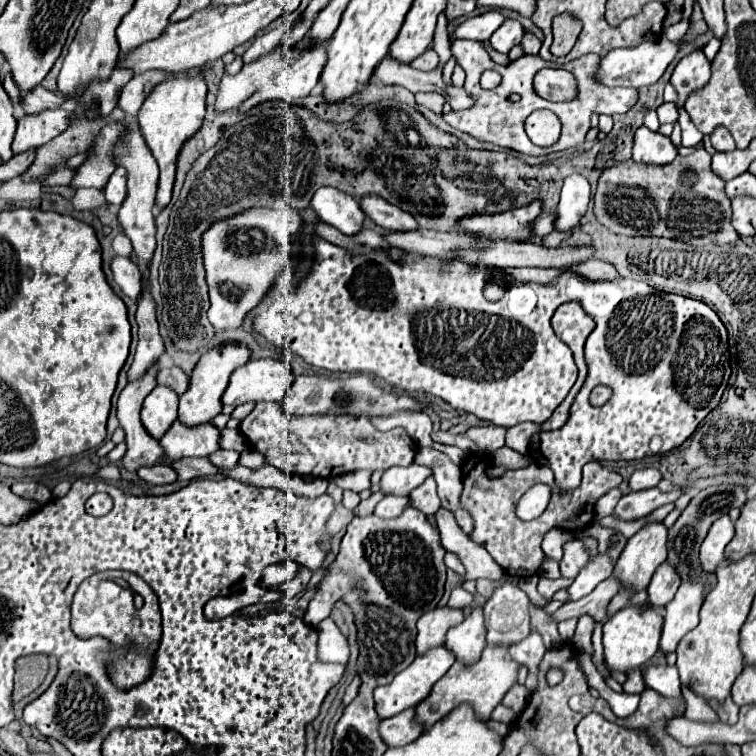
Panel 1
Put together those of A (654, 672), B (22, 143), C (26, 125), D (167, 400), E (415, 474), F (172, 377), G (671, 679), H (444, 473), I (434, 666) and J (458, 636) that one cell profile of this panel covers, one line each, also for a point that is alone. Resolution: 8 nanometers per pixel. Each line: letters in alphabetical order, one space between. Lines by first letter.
A G
B C
D
E
F
H
I
J

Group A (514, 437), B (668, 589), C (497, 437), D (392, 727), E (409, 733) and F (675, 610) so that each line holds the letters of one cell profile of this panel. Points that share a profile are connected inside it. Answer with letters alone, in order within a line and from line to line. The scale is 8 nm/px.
A
B
C
D E
F

